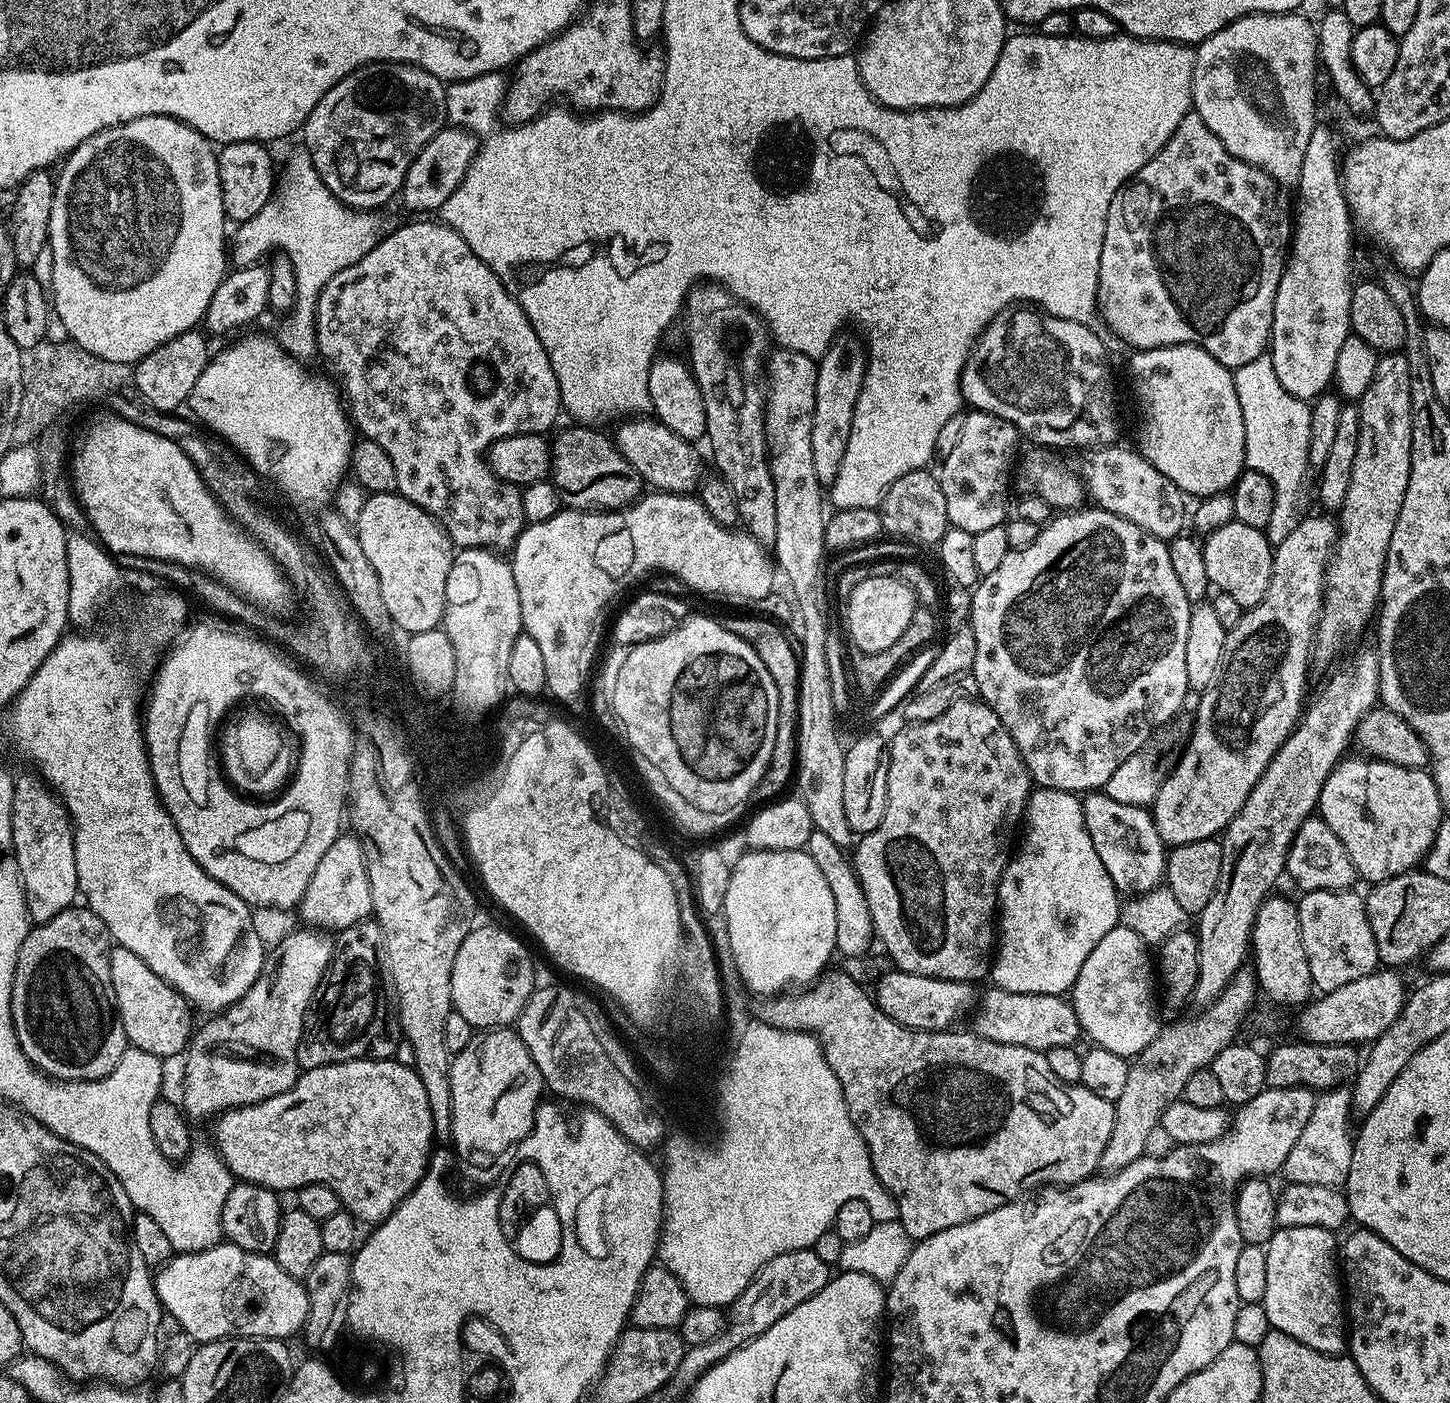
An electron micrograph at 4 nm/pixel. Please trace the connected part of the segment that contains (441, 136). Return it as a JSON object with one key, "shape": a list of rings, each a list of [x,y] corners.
{"shape":[[[445,127],[436,133],[436,137],[430,143],[424,145],[419,152],[411,157],[408,165],[408,171],[402,177],[404,184],[404,204],[416,214],[426,214],[430,208],[441,207],[442,202],[447,201],[448,197],[459,188],[460,183],[464,181],[464,176],[468,172],[468,167],[472,165],[472,157],[478,151],[478,144],[475,144],[464,132],[459,132],[456,128]]]}

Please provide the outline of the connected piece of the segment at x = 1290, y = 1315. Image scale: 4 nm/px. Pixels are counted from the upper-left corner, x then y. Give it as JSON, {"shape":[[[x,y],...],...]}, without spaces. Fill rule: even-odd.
{"shape":[[[1298,1226],[1297,1228],[1282,1228],[1277,1227],[1276,1232],[1269,1238],[1267,1242],[1266,1254],[1266,1294],[1263,1298],[1263,1306],[1266,1310],[1266,1318],[1269,1325],[1275,1331],[1282,1334],[1290,1334],[1290,1338],[1298,1338],[1298,1342],[1302,1342],[1306,1346],[1310,1346],[1319,1352],[1331,1352],[1340,1354],[1346,1348],[1346,1308],[1342,1303],[1342,1280],[1338,1275],[1338,1240],[1335,1240],[1333,1233],[1327,1228],[1319,1228],[1318,1226]]]}

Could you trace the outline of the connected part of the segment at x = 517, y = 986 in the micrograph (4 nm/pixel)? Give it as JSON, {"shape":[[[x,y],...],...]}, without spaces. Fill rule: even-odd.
{"shape":[[[473,927],[462,942],[464,956],[454,958],[453,974],[456,976],[456,992],[452,996],[452,1007],[474,1030],[503,1028],[519,1021],[524,1007],[537,983],[536,972],[532,969],[532,956],[519,940],[515,931],[507,927]],[[506,935],[506,952],[504,936]]]}

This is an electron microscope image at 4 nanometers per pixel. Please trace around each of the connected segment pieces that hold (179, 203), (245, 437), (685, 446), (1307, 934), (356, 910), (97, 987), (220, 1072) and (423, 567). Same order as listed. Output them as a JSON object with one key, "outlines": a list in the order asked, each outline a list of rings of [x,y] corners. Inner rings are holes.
{"outlines":[[[[140,116],[137,120],[105,128],[96,136],[84,140],[68,153],[63,164],[64,169],[54,180],[56,189],[50,210],[48,238],[66,238],[66,226],[70,226],[78,238],[78,234],[84,232],[82,200],[86,204],[90,202],[90,212],[94,212],[92,216],[96,216],[96,212],[100,216],[102,212],[102,216],[112,216],[116,226],[120,226],[120,268],[112,272],[112,278],[92,280],[94,284],[50,284],[51,303],[66,326],[69,341],[82,351],[88,351],[92,357],[97,356],[106,362],[135,365],[137,360],[146,358],[183,332],[193,331],[203,321],[211,295],[220,283],[212,280],[212,276],[216,276],[216,268],[212,268],[212,264],[192,264],[192,252],[196,252],[196,248],[192,248],[192,240],[188,240],[188,248],[172,248],[172,252],[188,252],[188,260],[140,264],[140,280],[132,280],[132,284],[128,284],[128,236],[160,236],[160,232],[156,232],[156,216],[184,216],[184,236],[226,236],[216,152],[202,133],[189,124],[183,124],[172,116]],[[164,268],[168,268],[168,276],[160,276]]],[[[248,336],[220,353],[213,355],[201,370],[198,386],[193,386],[196,394],[194,415],[212,432],[228,440],[245,463],[254,463],[260,468],[261,477],[270,479],[280,487],[280,492],[296,504],[329,503],[330,490],[336,490],[345,479],[352,459],[354,438],[346,438],[340,432],[336,436],[336,416],[332,418],[328,402],[324,402],[324,388],[310,384],[311,375],[300,368],[292,356],[287,356],[278,345],[264,336]]],[[[636,418],[633,424],[620,428],[614,435],[614,443],[630,462],[634,470],[653,489],[662,492],[675,492],[677,494],[692,494],[701,487],[700,460],[691,443],[678,434],[674,434],[666,425],[655,418]]],[[[1356,890],[1342,892],[1304,892],[1296,904],[1296,913],[1302,934],[1302,946],[1306,950],[1306,962],[1310,966],[1310,978],[1324,994],[1354,982],[1366,974],[1377,971],[1380,955],[1370,930],[1368,912],[1364,908],[1365,897]]],[[[341,834],[326,850],[318,870],[310,878],[303,898],[298,905],[298,913],[305,920],[305,925],[315,926],[320,930],[326,928],[348,928],[356,924],[364,915],[372,912],[372,897],[370,896],[370,882],[367,878],[365,860],[361,860],[363,847],[359,835],[347,836]]],[[[71,911],[58,914],[52,920],[45,920],[39,926],[33,927],[20,947],[18,962],[16,963],[16,977],[12,983],[12,1021],[16,1027],[16,1037],[20,1043],[20,1049],[26,1054],[31,1064],[35,1064],[41,1073],[58,1080],[100,1080],[109,1076],[124,1059],[124,1051],[130,1047],[128,1035],[124,1033],[124,1027],[120,1021],[120,1015],[116,1009],[114,998],[114,986],[110,982],[110,968],[114,965],[113,944],[114,941],[107,931],[96,932],[92,926],[72,926]]],[[[211,1051],[189,1055],[188,1069],[184,1072],[184,1104],[182,1108],[189,1117],[204,1120],[207,1116],[219,1117],[234,1108],[244,1108],[251,1103],[261,1104],[264,1100],[274,1098],[283,1092],[289,1092],[296,1083],[297,1069],[292,1064],[270,1062],[274,1064],[255,1064],[252,1060],[235,1060],[232,1056],[214,1056]]],[[[396,492],[369,495],[354,528],[369,569],[376,571],[380,583],[378,596],[385,600],[391,623],[397,629],[405,628],[408,634],[433,631],[444,614],[444,591],[454,559],[444,529],[429,512]]]]}

